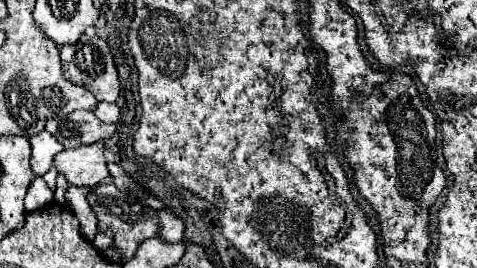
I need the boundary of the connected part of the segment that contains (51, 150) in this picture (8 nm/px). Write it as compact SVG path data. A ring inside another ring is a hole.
M41 131L41 133L33 135L29 141L33 147L31 167L33 167L35 175L43 175L53 167L53 159L59 151L63 151L63 145L59 145L59 141L49 131Z

